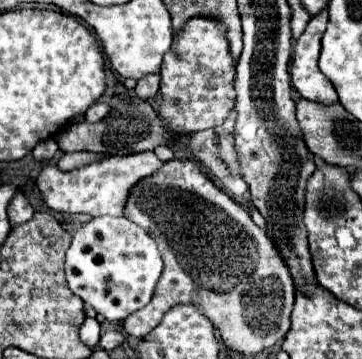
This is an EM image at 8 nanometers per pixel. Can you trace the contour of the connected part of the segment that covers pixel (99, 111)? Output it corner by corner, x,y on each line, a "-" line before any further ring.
95,103
95,105
91,105
91,107
87,109
85,119
95,123
95,121
101,121
107,113
109,113
109,105
107,105
107,103

